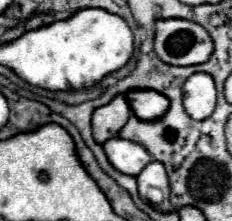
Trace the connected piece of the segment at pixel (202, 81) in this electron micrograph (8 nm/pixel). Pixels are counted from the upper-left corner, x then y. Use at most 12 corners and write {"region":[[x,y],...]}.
{"region":[[208,73],[184,83],[184,109],[206,119],[216,107],[216,87]]}

